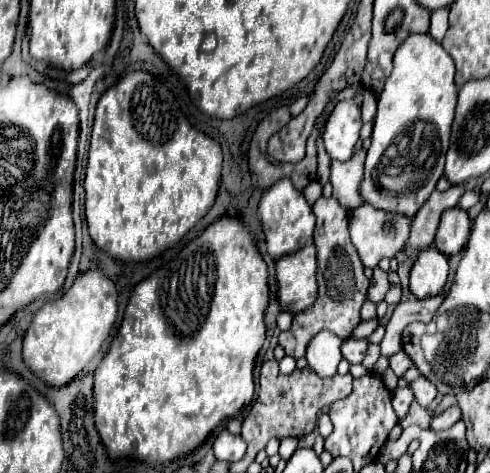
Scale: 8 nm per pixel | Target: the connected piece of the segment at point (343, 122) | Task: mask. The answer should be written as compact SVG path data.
M352 100L338 102L324 130L324 148L328 156L340 162L350 160L352 150L360 138L360 128L362 128L360 108Z

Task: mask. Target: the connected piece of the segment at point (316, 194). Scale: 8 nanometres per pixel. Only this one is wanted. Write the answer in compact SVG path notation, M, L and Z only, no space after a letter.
M314 180L312 184L308 184L308 186L304 188L304 196L306 196L306 200L308 200L310 204L314 204L314 202L322 196L322 184L320 184L318 180Z

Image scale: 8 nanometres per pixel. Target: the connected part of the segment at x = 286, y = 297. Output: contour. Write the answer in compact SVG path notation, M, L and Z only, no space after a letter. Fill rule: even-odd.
M306 244L296 254L286 254L276 260L278 300L282 310L292 314L306 310L316 302L318 280L316 280L316 246Z

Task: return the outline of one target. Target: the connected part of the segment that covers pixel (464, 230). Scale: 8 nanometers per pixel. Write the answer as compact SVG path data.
M460 208L446 210L440 218L440 226L438 226L438 232L434 238L436 248L448 256L462 252L468 242L468 236L470 236L470 226L472 226L472 222L470 222L466 210L460 210Z

